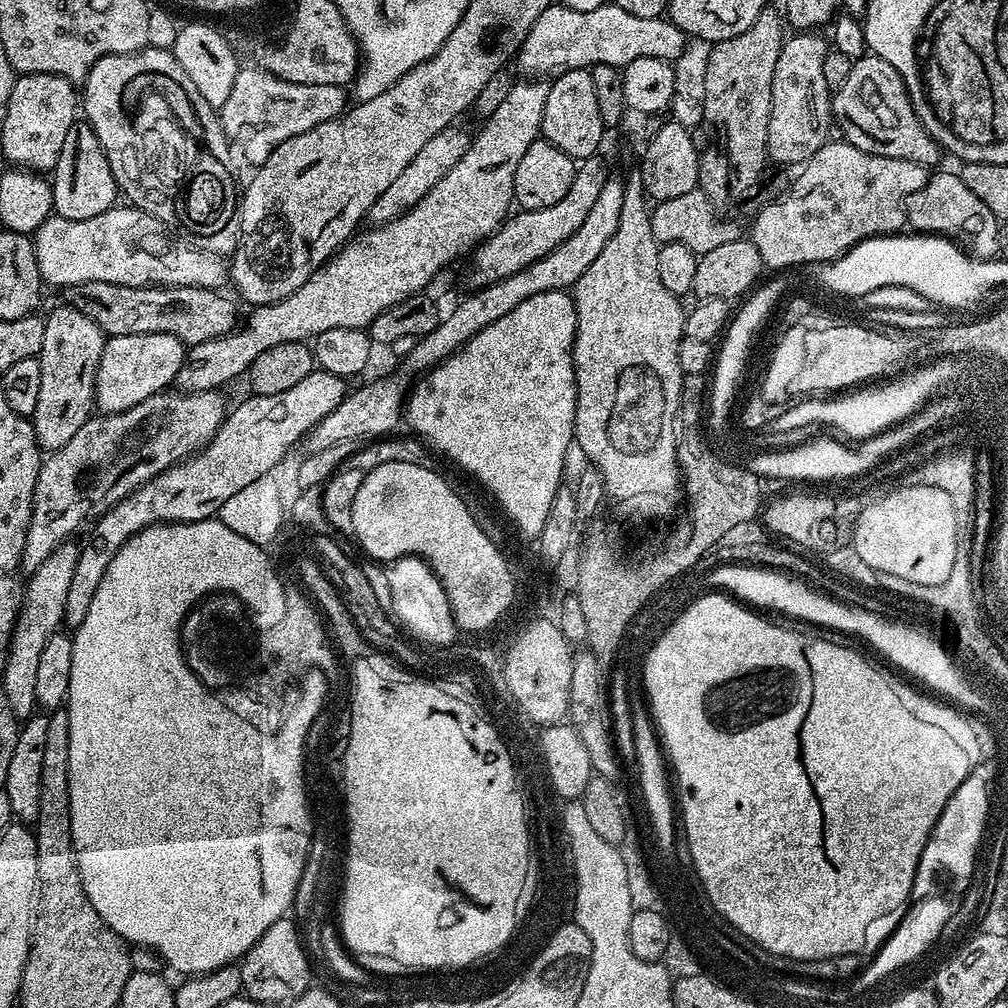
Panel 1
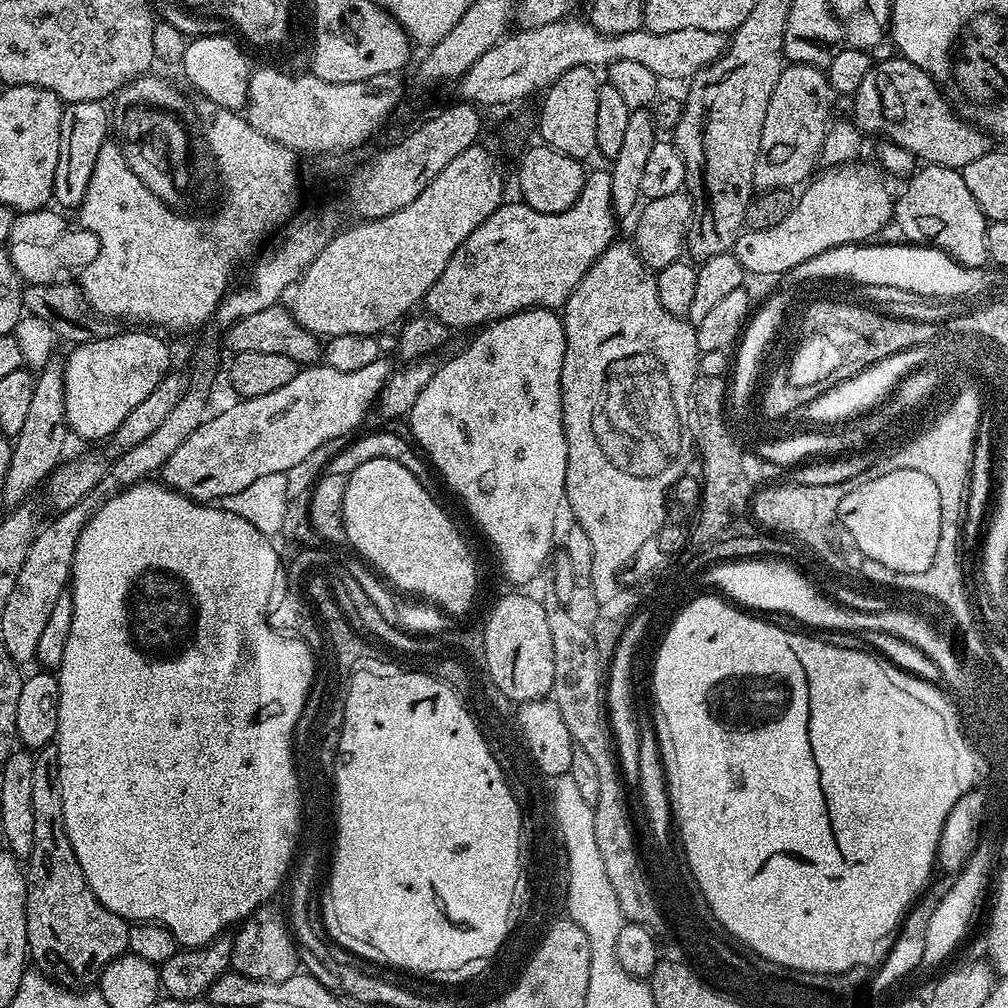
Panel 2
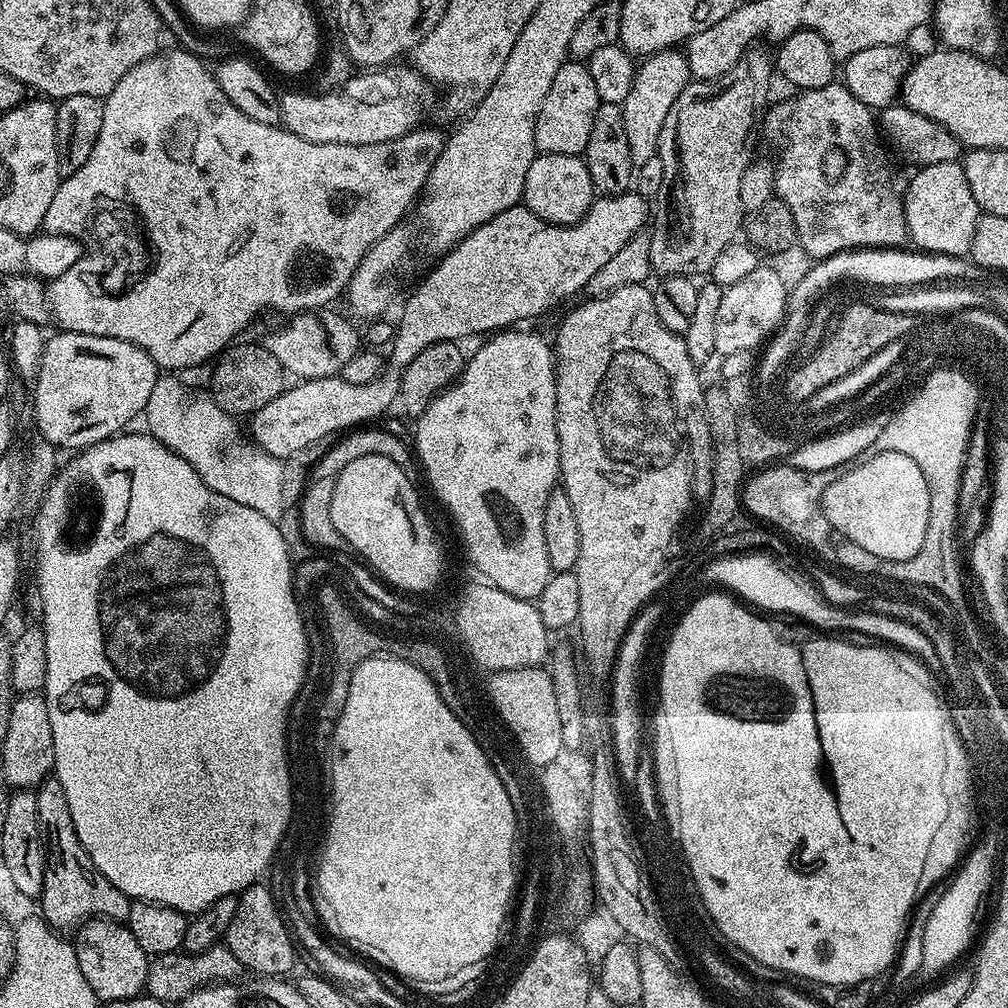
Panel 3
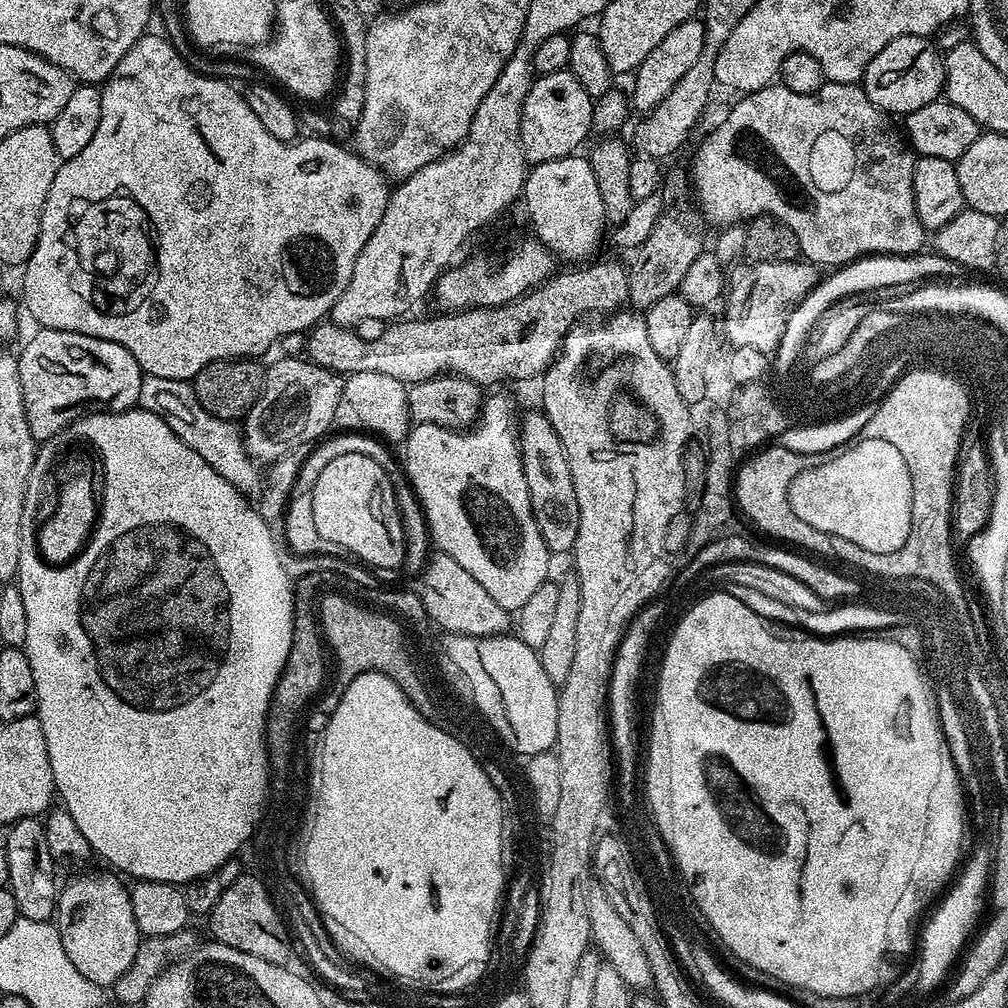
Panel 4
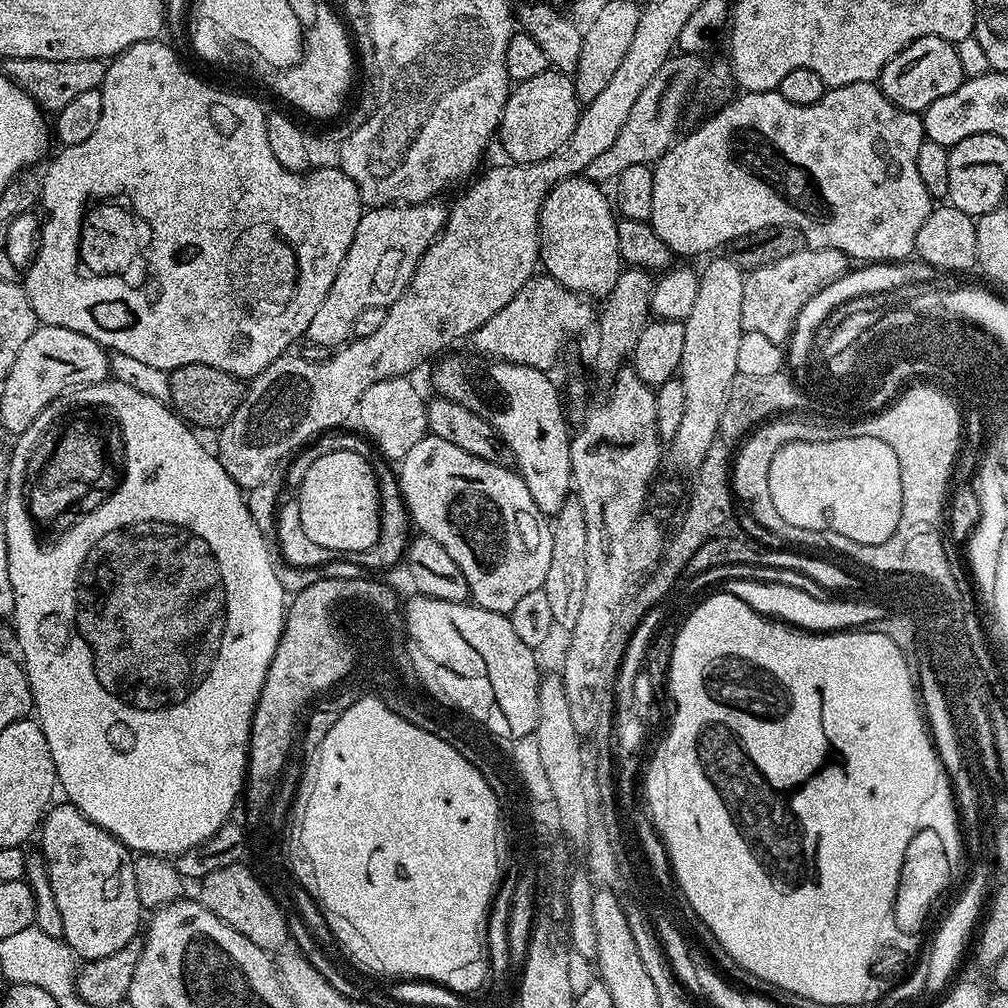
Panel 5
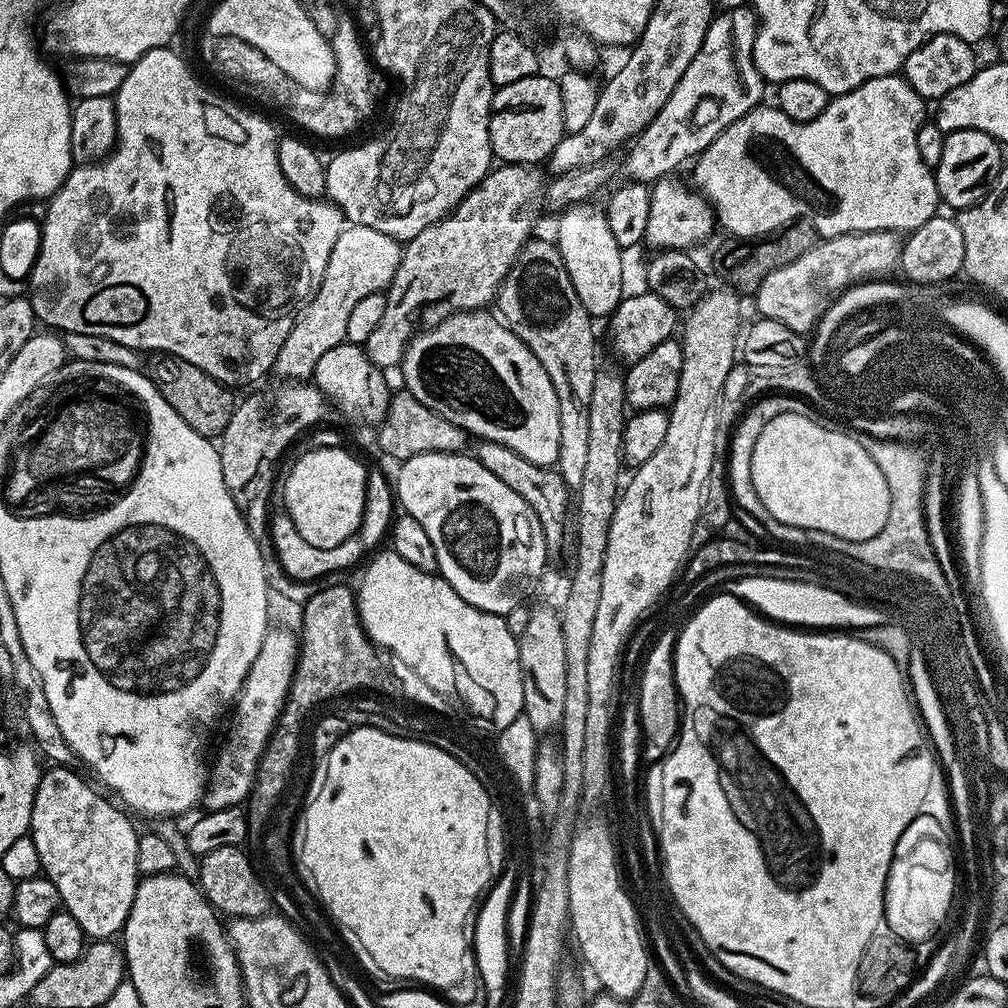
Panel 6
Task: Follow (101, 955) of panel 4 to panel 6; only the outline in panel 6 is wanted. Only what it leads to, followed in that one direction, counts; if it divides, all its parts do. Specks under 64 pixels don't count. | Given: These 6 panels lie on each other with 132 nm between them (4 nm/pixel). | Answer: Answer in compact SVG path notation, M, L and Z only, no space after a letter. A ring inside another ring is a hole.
M52 766L49 769L38 782L30 829L34 847L38 850L41 873L54 882L54 886L58 886L63 911L69 912L74 922L82 926L89 941L112 940L123 933L130 906L134 906L134 894L140 876L136 865L138 829L132 825L133 817L123 807L117 806L107 795L99 796L79 776L79 771L63 766Z

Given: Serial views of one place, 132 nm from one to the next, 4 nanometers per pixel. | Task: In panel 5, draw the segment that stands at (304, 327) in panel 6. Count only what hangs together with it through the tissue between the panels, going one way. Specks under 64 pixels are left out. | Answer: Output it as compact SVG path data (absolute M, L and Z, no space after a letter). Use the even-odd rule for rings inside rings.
M429 202L427 204L393 204L391 206L372 206L365 211L358 222L358 230L354 230L354 242L350 242L350 250L346 250L346 258L342 262L342 270L338 270L338 278L334 278L334 286L330 286L330 290L326 294L326 298L322 302L322 306L318 310L318 314L314 314L314 322L310 322L306 333L307 343L312 346L319 346L325 350L335 349L337 346L343 345L345 341L352 336L352 323L354 318L358 318L358 314L362 314L362 310L370 310L371 308L388 308L398 298L402 298L402 294L406 290L406 286L414 278L418 262L422 258L422 254L426 254L426 250L440 235L440 231L444 229L444 224L448 220L448 208L440 205L440 202Z

